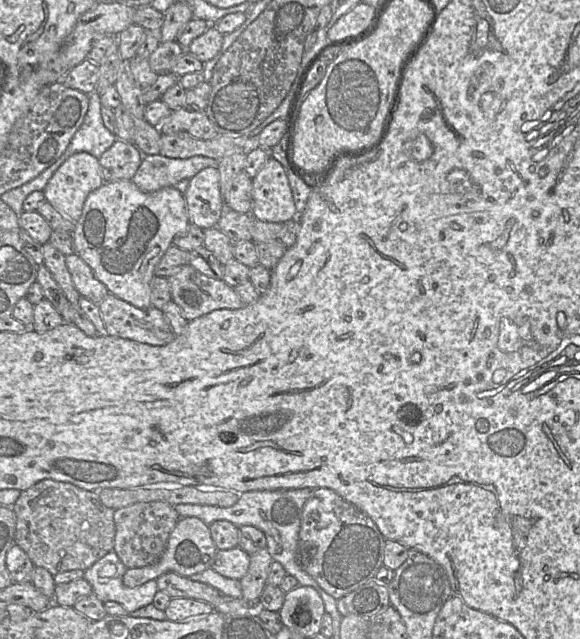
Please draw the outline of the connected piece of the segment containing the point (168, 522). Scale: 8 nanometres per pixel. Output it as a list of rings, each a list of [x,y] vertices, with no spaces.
[[[140,502],[114,510],[113,551],[127,568],[156,564],[164,554],[171,532],[180,519],[174,506],[162,502]]]

